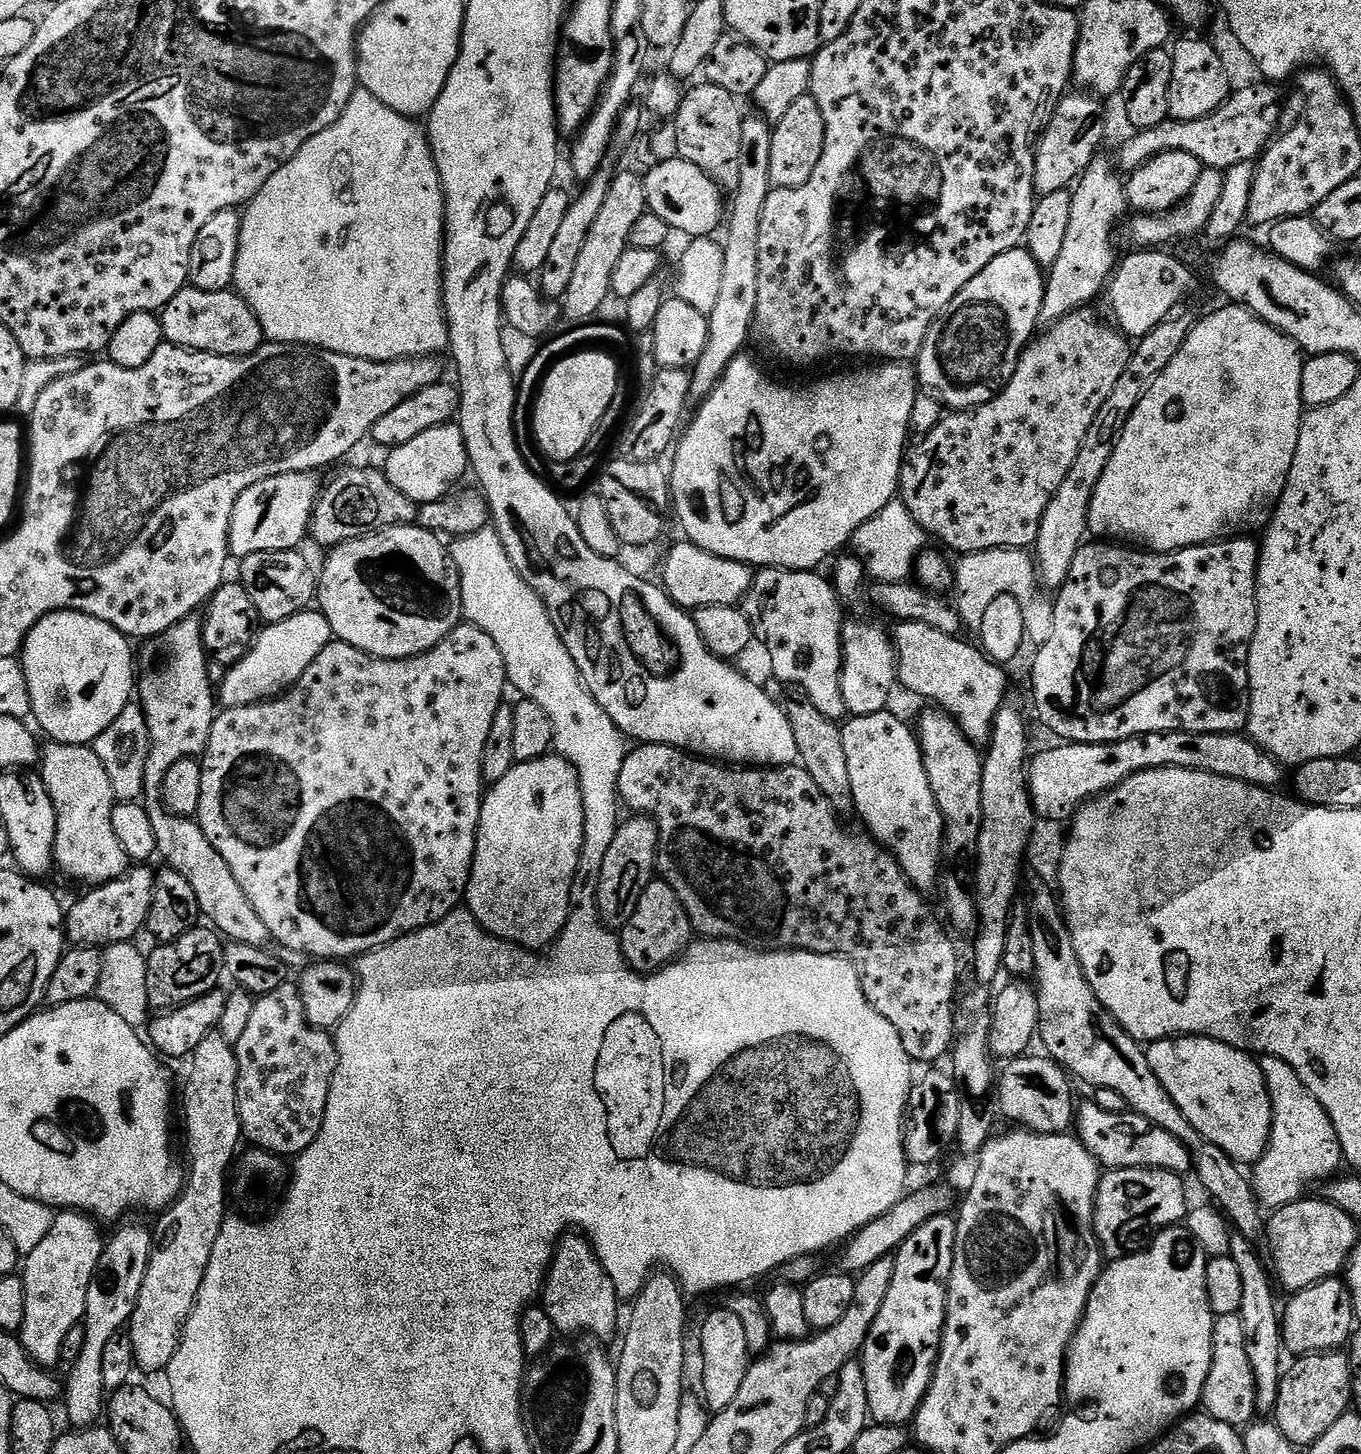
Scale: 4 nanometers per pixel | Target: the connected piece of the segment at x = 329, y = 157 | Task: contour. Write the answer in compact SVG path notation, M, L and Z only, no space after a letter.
M357 90L350 98L346 110L342 110L342 114L333 122L332 127L322 130L322 134L314 134L314 138L310 138L310 142L306 142L306 146L302 146L302 150L298 150L298 154L294 154L294 158L290 158L290 162L286 162L286 166L282 166L282 170L278 170L278 174L274 174L274 178L270 178L270 182L266 182L266 186L262 186L259 194L248 201L240 218L240 245L238 246L234 288L250 306L250 310L254 310L264 331L265 341L273 344L302 344L309 348L325 348L328 352L337 352L373 362L410 360L417 356L436 356L440 354L440 351L448 348L448 322L444 318L444 191L432 157L432 147L428 144L427 131L421 125L419 128L416 124L419 123L413 117L398 114L394 110L390 110L390 106L378 102L378 98L374 98L374 94Z

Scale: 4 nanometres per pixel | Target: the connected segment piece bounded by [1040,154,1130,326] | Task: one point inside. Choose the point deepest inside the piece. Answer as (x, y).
(1085, 265)

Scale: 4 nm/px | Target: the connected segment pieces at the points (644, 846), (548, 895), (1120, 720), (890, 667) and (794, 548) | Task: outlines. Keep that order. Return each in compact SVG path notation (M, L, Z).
M639 814L625 819L620 829L614 834L614 843L602 862L600 881L596 887L596 901L600 907L600 917L607 928L619 930L634 918L634 910L638 898L642 898L642 890L657 875L656 847L660 833L656 831L655 819Z
M549 754L525 764L515 764L502 782L487 789L480 808L466 907L490 936L529 950L547 949L555 944L568 921L572 883L580 868L583 841L582 786L571 762L559 754Z
M1221 538L1211 544L1199 544L1193 548L1179 548L1176 552L1149 552L1137 550L1132 546L1117 546L1112 542L1085 542L1080 545L1078 554L1074 554L1074 566L1070 566L1070 574L1066 582L1058 589L1054 596L1054 634L1046 641L1045 645L1035 649L1036 657L1032 660L1032 700L1036 703L1036 712L1040 720L1053 732L1060 736L1061 741L1074 744L1105 744L1118 742L1138 734L1154 734L1155 732L1197 732L1198 734L1214 734L1215 732L1243 733L1248 726L1248 647L1256 633L1256 571L1260 561L1260 544L1257 541L1244 540L1248 538Z
M849 619L842 630L840 644L844 647L844 668L840 671L842 698L846 698L848 712L852 716L878 714L889 707L892 687L897 687L896 649L891 639L876 628L860 620Z
M748 354L736 356L718 386L697 407L700 409L697 410L692 425L690 420L674 448L676 457L672 460L672 468L670 464L670 504L674 512L680 515L680 524L688 535L685 537L702 550L718 554L718 558L737 560L757 569L789 568L795 572L819 569L819 564L827 556L835 557L841 550L847 549L858 526L870 522L870 518L874 518L874 514L878 514L882 506L897 499L900 491L900 467L904 464L906 445L910 440L910 410L914 410L914 398L918 391L918 373L911 363L880 362L875 366L877 368L860 368L857 372L840 372L837 376L816 380L805 388L787 388L784 384L775 384Z

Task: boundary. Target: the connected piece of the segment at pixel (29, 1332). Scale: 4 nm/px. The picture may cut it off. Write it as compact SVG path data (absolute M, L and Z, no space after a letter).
M75 1210L57 1211L46 1238L35 1247L33 1253L23 1257L22 1279L26 1286L26 1318L22 1318L18 1335L26 1354L30 1354L32 1361L41 1368L52 1370L55 1369L55 1364L61 1363L62 1342L66 1342L66 1334L70 1334L70 1330L74 1330L74 1326L84 1319L86 1290L90 1290L98 1258L106 1243L105 1237L100 1237L99 1227L101 1228L101 1225L85 1213Z

